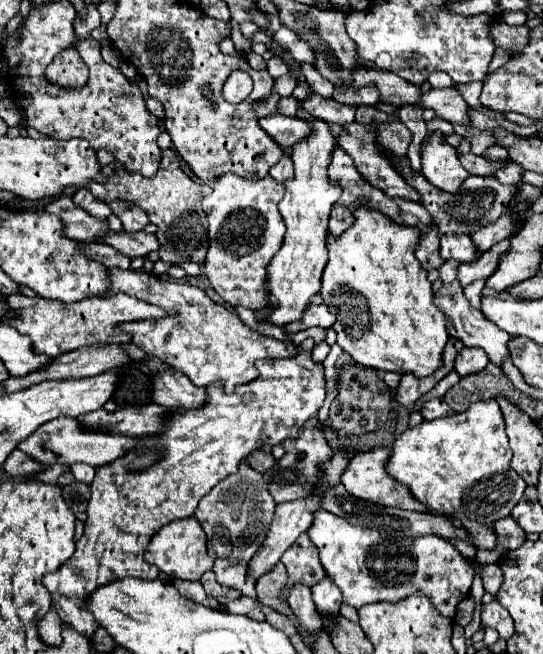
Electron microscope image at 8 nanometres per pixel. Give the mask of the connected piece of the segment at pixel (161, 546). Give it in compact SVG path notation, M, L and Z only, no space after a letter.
M195 517L165 525L149 543L145 561L157 565L157 569L169 575L169 579L185 579L185 581L199 581L201 575L213 567L213 559L207 555L205 531L201 529L201 525L197 525Z

